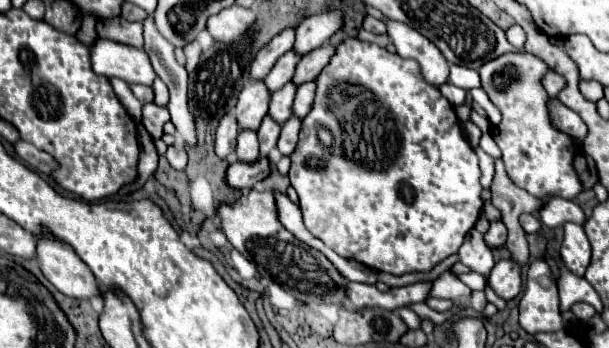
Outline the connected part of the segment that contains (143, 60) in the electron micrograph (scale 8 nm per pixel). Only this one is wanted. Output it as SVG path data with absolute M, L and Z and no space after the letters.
M98 39L92 47L92 69L96 75L118 77L130 85L142 83L152 85L156 79L150 57L144 49L128 47L122 43L112 43L110 39Z

